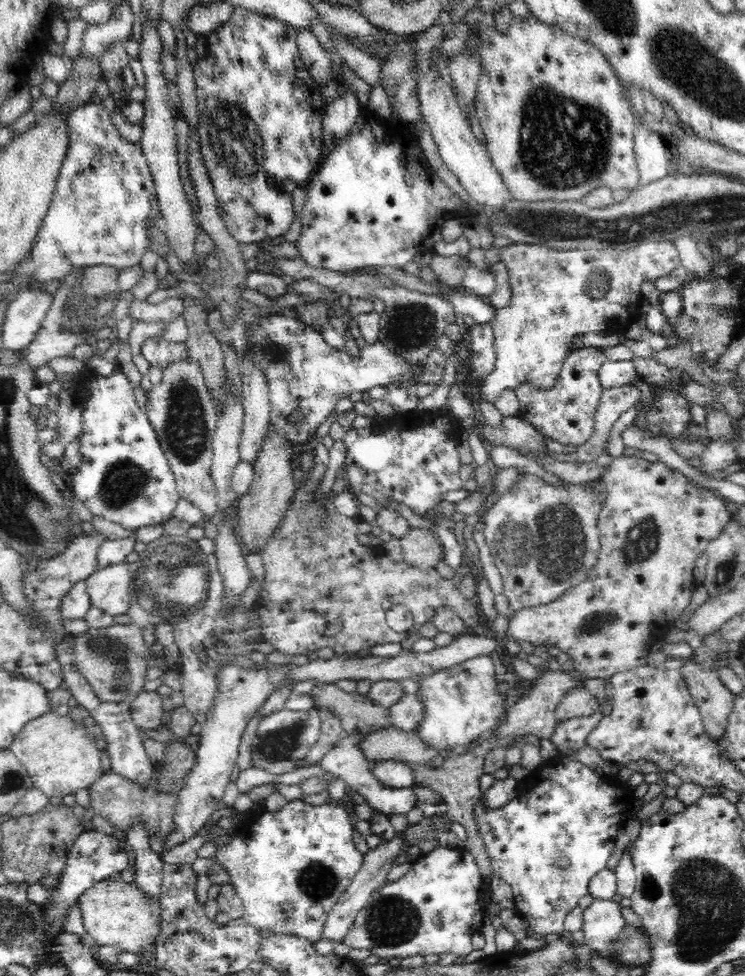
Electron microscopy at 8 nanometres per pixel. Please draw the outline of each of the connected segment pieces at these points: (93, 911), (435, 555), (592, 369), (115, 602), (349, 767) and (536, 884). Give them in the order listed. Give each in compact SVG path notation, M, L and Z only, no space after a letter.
M96 882L79 898L81 919L86 932L95 940L96 947L112 946L118 953L140 955L156 941L160 932L160 900L143 894L135 882Z
M410 528L400 539L403 562L420 569L434 568L443 552L435 530Z
M583 347L571 351L564 358L556 386L552 386L550 390L537 391L528 385L522 385L515 390L520 404L517 416L528 420L536 430L548 435L548 438L578 448L592 436L594 430L596 408L604 390L599 378L604 362L607 359L602 349Z
M125 561L96 569L85 580L92 605L112 617L127 614L132 576L132 567Z
M344 734L336 744L324 754L321 765L324 770L339 776L348 786L349 791L356 791L365 798L365 802L370 804L374 811L391 818L394 814L408 814L415 806L418 806L418 795L412 787L410 788L392 788L388 787L378 779L374 778L372 772L372 762L366 759L362 749L358 747L356 739L353 736Z
M600 711L594 712L590 717L570 719L568 722L562 722L555 726L554 732L551 736L551 742L559 752L553 761L546 762L541 767L532 769L528 776L519 781L517 796L514 797L508 804L501 806L494 810L490 808L482 807L482 799L476 802L474 806L474 821L476 821L477 831L480 834L481 841L485 846L485 851L488 854L489 861L492 864L493 875L498 874L502 876L502 880L506 880L506 883L512 888L514 893L515 908L518 908L518 912L522 912L522 916L528 920L529 930L535 932L536 935L542 934L558 934L560 935L564 931L564 918L570 910L574 910L578 906L578 901L584 896L589 894L590 880L602 870L607 869L607 864L610 856L614 852L616 837L618 831L621 829L621 825L626 820L629 813L632 811L632 807L635 801L635 796L631 793L628 785L619 780L613 780L613 777L602 777L592 768L584 765L582 762L576 759L576 752L580 748L585 747L585 739L588 738L588 734L594 730L594 727L600 722L603 717Z

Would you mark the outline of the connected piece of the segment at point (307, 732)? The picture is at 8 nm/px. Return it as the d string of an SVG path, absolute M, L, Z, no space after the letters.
M316 707L307 711L291 711L284 708L264 716L251 743L253 766L259 766L270 774L289 772L293 762L304 758L319 739L321 718L318 716L318 711Z

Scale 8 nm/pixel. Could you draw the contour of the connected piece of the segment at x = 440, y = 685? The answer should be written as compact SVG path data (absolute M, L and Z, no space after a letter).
M482 655L456 666L442 667L414 677L414 681L420 683L417 700L423 708L421 718L413 728L419 742L435 752L450 752L471 744L484 732L494 729L501 722L504 711L504 694L496 689L498 681L495 670L490 655Z

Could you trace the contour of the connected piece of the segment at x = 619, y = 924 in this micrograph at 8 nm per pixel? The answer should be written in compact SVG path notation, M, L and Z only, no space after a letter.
M594 899L583 910L584 944L602 956L613 954L614 940L620 936L624 926L622 906L613 900Z

